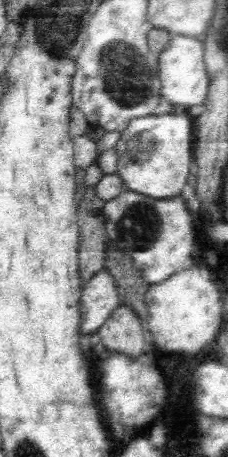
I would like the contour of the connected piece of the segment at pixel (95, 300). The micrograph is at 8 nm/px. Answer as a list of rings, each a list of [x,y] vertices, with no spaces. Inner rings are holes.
[[[104,267],[98,269],[81,291],[81,333],[90,335],[96,332],[121,304],[113,275]]]

